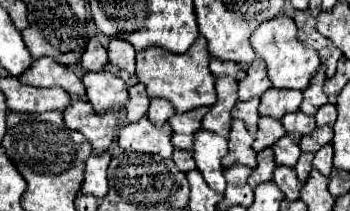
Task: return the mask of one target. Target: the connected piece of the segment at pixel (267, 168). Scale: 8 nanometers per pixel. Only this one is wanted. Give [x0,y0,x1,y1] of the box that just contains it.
[248,148,276,188]

